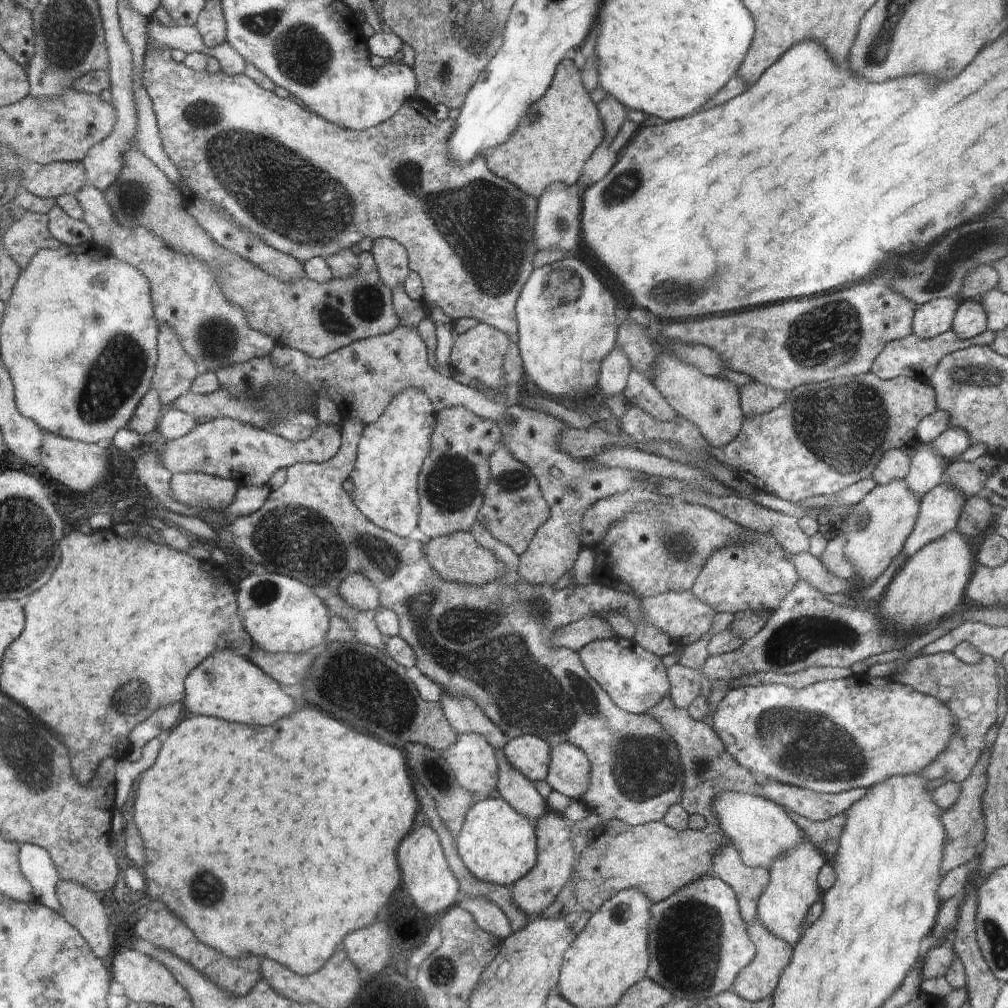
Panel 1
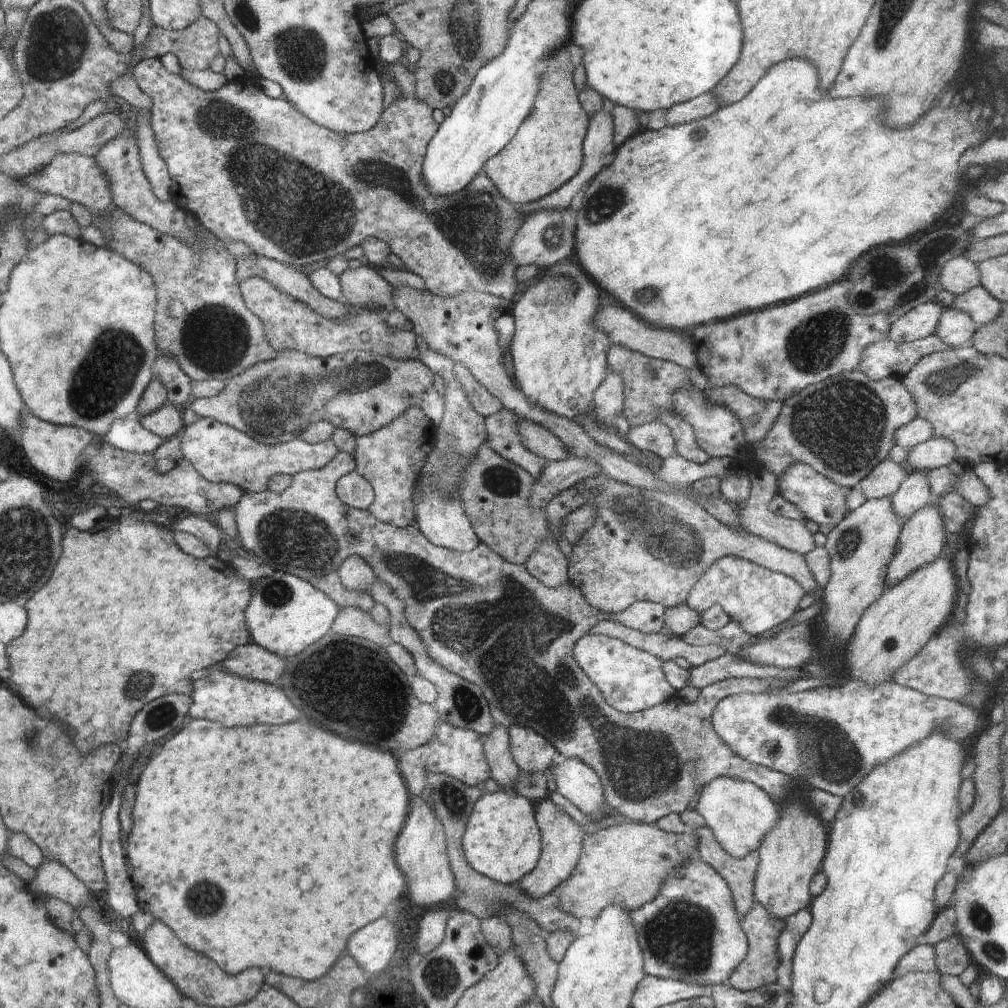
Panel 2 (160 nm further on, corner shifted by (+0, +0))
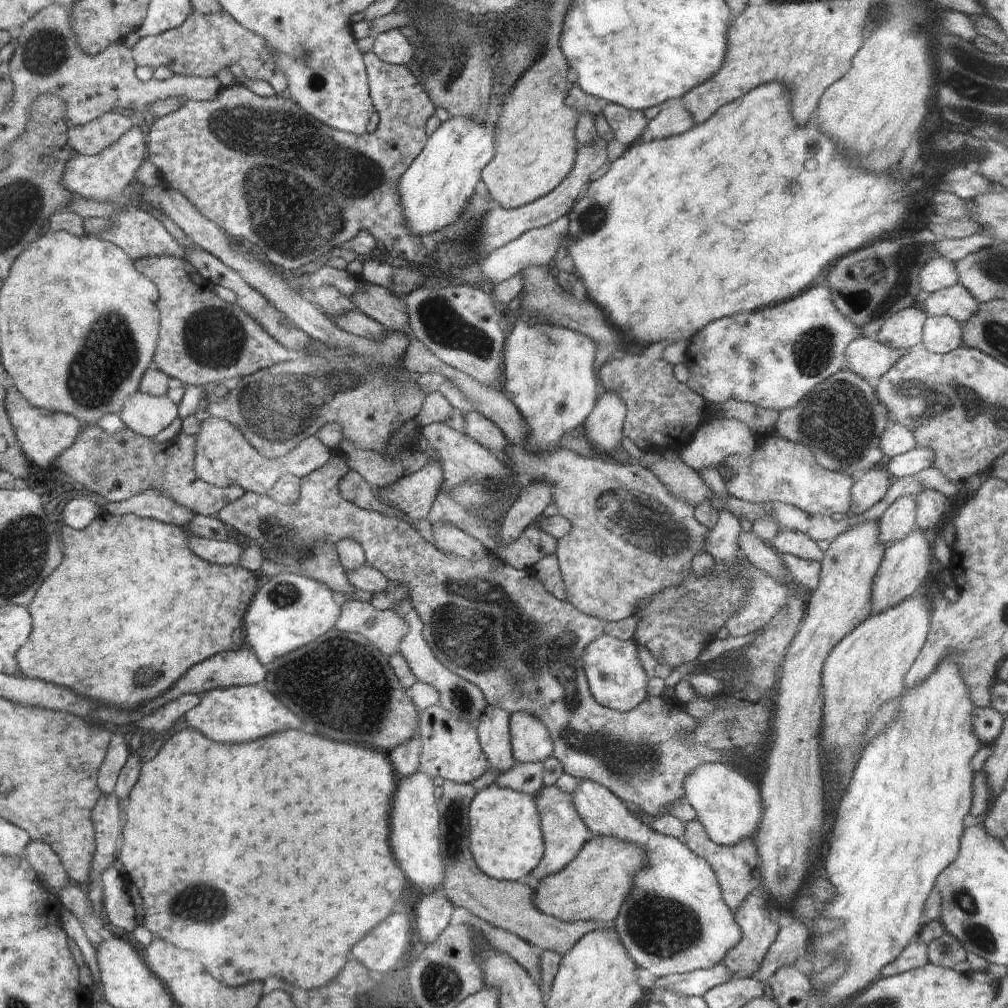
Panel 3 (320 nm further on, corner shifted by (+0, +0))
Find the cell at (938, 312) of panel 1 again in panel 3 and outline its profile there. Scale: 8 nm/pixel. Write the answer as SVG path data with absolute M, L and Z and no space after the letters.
M918 306L903 308L883 322L876 340L893 349L916 346L921 343L926 317Z

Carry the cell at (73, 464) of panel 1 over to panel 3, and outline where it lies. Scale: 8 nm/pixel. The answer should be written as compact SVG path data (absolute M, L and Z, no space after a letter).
M11 384L5 390L5 409L22 452L30 462L40 468L48 468L62 451L68 450L76 442L78 434L82 432L74 415L36 408Z

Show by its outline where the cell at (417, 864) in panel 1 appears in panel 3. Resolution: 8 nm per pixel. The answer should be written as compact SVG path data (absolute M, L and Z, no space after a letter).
M419 768L412 774L399 777L394 796L394 856L406 868L406 878L421 892L441 891L445 878L442 846L438 846L438 806L434 800L434 784Z

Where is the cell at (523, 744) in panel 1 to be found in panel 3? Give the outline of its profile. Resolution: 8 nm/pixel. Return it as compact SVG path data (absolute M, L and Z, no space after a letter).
M526 711L513 712L509 716L509 729L515 762L544 762L552 756L552 733L538 717Z

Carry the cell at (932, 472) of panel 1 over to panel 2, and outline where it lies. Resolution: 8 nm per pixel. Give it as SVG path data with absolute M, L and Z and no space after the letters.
M910 471L898 490L890 497L893 511L901 520L901 524L904 524L915 512L933 501L926 473Z

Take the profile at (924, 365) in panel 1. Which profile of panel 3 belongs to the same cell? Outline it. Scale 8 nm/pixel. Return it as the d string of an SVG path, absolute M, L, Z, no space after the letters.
M858 337L845 350L845 366L867 382L875 383L898 359L904 350L893 349L877 340Z

